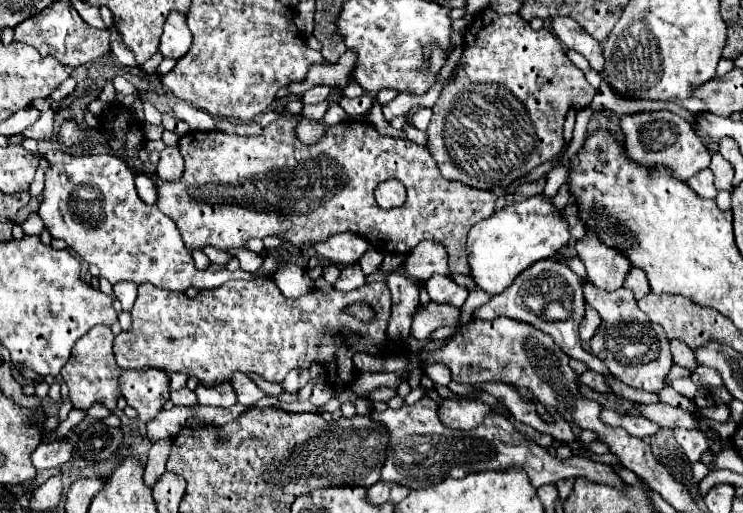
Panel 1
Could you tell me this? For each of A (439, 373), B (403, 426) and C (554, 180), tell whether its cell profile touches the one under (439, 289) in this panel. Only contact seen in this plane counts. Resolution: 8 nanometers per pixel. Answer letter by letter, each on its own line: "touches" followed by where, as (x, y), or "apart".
A: apart
B: apart
C: apart

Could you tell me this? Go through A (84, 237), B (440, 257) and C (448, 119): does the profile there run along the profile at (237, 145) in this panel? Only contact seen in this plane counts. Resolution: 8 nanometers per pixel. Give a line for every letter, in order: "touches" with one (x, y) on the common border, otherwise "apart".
A: touches (176, 225)
B: touches (441, 244)
C: touches (455, 180)

